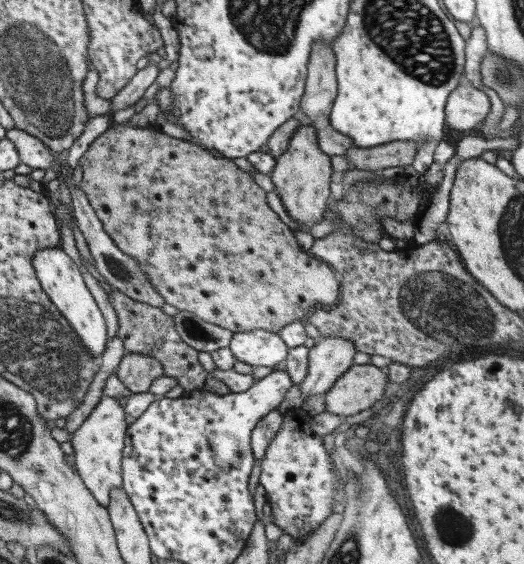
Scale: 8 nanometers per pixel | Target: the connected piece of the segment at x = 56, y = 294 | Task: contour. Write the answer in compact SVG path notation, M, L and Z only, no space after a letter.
M58 246L38 249L32 260L32 267L36 270L36 276L44 292L70 324L74 334L80 338L81 343L93 357L99 358L107 346L107 327L94 297L84 283L78 266L64 252L64 249Z

